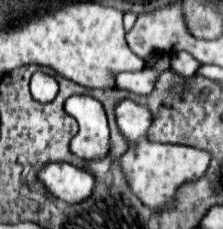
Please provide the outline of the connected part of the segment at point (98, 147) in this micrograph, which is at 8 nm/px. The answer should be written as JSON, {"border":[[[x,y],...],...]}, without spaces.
{"border":[[[74,95],[66,99],[64,109],[80,125],[78,135],[70,143],[72,153],[86,161],[102,159],[110,147],[110,131],[102,103],[90,95]]]}

